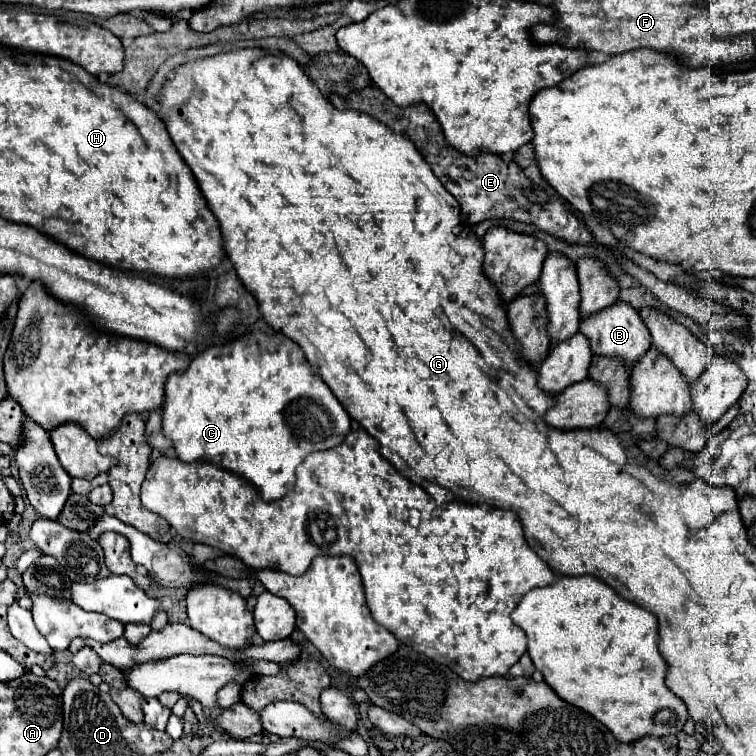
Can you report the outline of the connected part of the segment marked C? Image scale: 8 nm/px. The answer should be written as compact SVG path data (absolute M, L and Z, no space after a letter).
M249 332L229 344L219 344L219 346L209 346L207 350L203 350L203 354L195 356L189 364L189 368L183 372L183 374L171 374L171 378L167 380L165 384L165 404L163 404L163 434L165 438L169 438L173 442L173 448L177 452L177 458L181 462L197 462L197 460L203 460L203 462L211 462L211 464L217 464L221 466L223 470L229 470L241 478L245 478L251 486L257 488L261 500L265 502L271 502L271 500L279 500L283 498L293 486L295 486L295 470L297 466L305 460L307 454L311 452L319 452L319 450L331 450L335 446L339 446L345 438L345 434L349 432L349 424L351 424L351 418L349 414L343 410L343 406L339 404L339 400L331 394L329 386L317 378L303 354L303 350L287 340L283 334L275 334L275 336L267 336L263 332Z

